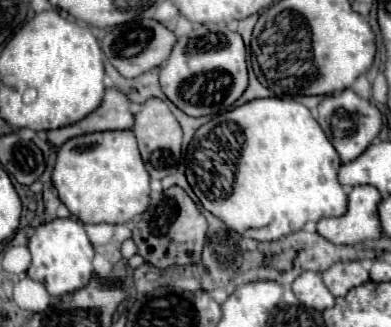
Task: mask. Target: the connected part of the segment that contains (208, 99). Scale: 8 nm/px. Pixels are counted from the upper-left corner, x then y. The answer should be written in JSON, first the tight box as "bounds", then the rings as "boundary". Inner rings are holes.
{"bounds":[159,22,247,116],"boundary":[[[223,22],[221,24],[197,24],[189,34],[177,38],[177,44],[173,46],[171,56],[159,70],[159,80],[161,80],[163,94],[179,110],[183,110],[189,116],[207,116],[207,114],[225,112],[235,104],[235,100],[247,88],[247,62],[245,62],[243,38],[237,32],[231,32]]]}

